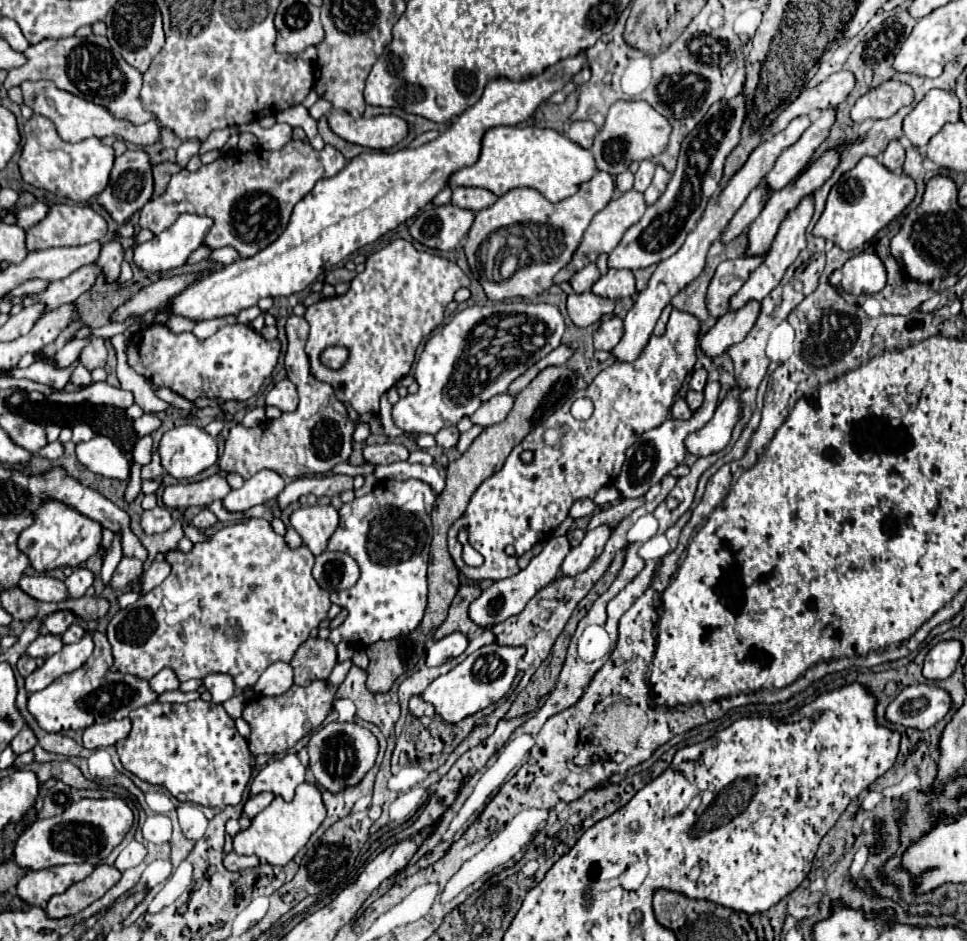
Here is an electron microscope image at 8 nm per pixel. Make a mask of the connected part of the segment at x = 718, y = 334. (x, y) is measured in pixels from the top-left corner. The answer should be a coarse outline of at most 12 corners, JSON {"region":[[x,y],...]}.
{"region":[[759,301],[717,319],[701,339],[703,353],[717,357],[743,341],[755,325]]}

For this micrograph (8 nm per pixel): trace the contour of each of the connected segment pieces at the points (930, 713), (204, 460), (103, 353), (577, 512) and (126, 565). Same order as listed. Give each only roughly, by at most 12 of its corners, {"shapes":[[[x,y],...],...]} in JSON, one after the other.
{"shapes":[[[905,687],[885,711],[895,725],[925,731],[951,707],[947,691]],[[191,423],[159,443],[163,469],[191,479],[217,463],[217,443]],[[105,339],[81,351],[81,363],[93,371],[107,361]],[[591,499],[573,503],[569,515],[573,519],[595,513]],[[123,557],[113,573],[115,589],[127,587],[143,573],[143,561]]]}

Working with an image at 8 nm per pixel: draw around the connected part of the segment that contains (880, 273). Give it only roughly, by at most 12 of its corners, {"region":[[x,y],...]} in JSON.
{"region":[[875,251],[843,265],[841,285],[853,295],[879,293],[887,283]]}

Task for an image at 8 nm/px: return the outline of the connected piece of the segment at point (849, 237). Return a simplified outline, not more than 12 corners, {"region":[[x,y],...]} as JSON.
{"region":[[863,157],[833,185],[815,237],[863,247],[915,181]]}

